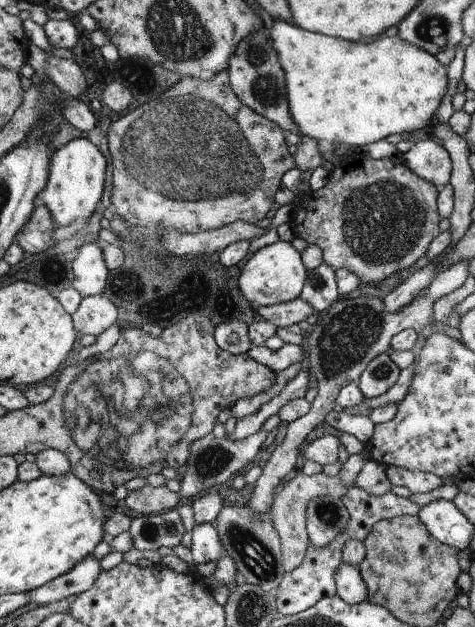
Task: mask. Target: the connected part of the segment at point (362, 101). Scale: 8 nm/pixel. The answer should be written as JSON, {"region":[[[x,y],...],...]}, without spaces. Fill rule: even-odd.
{"region":[[[272,19],[274,26],[269,30],[269,36],[286,72],[289,110],[301,135],[317,139],[325,147],[337,143],[357,147],[377,142],[390,134],[411,132],[419,136],[428,132],[449,84],[448,67],[441,64],[436,55],[398,36],[362,45]]]}

